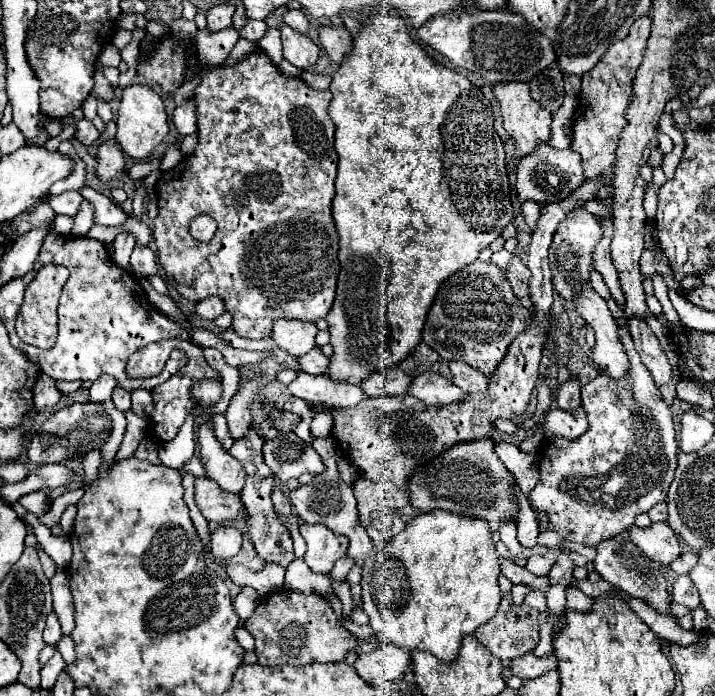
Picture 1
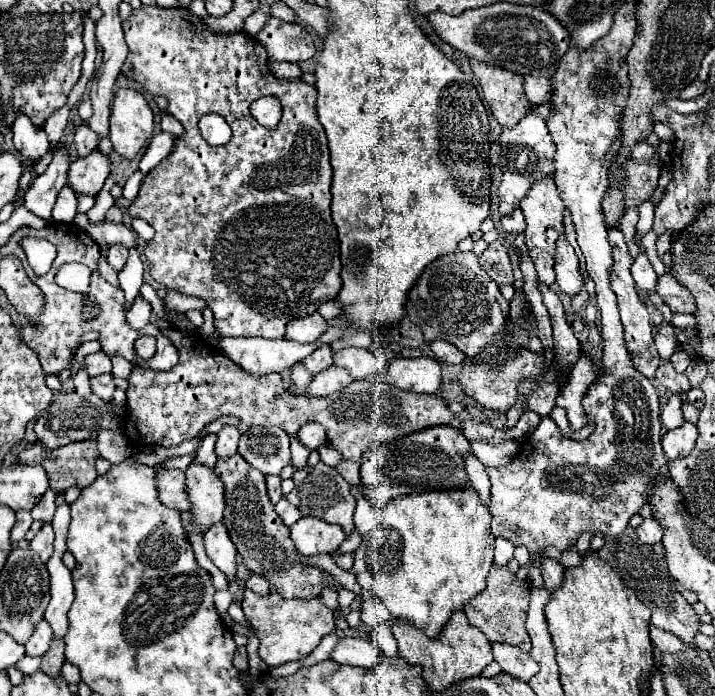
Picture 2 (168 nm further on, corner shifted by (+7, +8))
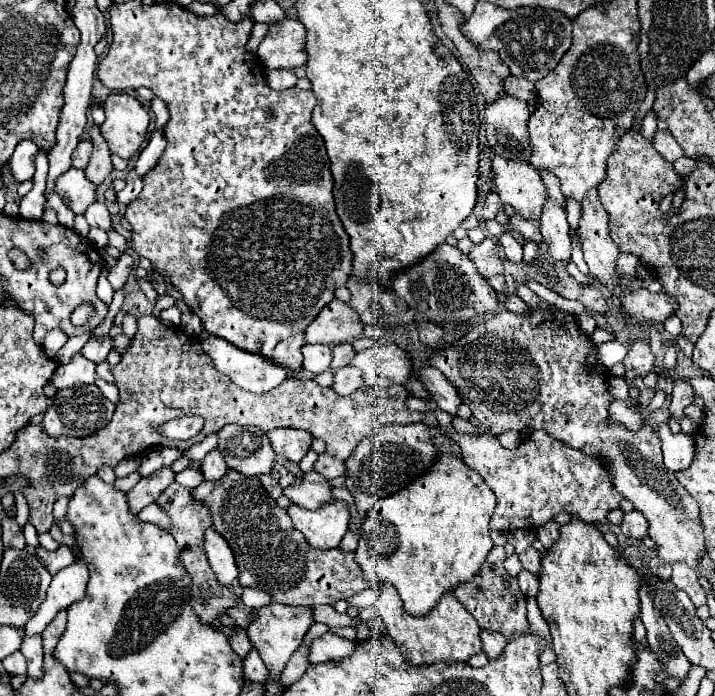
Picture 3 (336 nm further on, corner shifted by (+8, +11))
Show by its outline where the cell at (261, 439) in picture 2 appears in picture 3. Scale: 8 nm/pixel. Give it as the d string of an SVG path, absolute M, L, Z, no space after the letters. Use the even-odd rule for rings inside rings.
M225 425L219 431L219 449L225 449L229 469L245 475L271 473L275 467L275 449L267 433L257 427Z

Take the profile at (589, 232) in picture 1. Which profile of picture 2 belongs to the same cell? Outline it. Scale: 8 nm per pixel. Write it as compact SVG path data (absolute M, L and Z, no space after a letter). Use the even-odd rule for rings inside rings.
M542 178L536 180L528 194L522 198L520 202L520 210L526 218L526 232L524 232L524 242L528 246L528 254L536 266L538 272L538 280L544 284L552 284L556 280L554 274L554 250L556 250L556 240L558 236L564 232L562 226L562 216L564 216L564 204L558 198L558 190L556 184L550 178Z

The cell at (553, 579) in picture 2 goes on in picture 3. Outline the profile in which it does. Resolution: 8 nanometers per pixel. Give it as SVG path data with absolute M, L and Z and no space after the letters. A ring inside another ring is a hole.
M529 547L525 553L519 555L519 561L523 563L523 569L531 571L533 575L539 575L539 571L541 571L541 561L543 561L543 553L539 553L539 551L535 551L533 547Z

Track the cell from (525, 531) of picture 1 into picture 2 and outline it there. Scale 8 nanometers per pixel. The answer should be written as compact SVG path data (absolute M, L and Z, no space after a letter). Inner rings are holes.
M508 440L502 444L482 444L482 442L472 442L472 452L478 456L478 460L484 466L504 466L512 462L512 458L518 454L518 440Z

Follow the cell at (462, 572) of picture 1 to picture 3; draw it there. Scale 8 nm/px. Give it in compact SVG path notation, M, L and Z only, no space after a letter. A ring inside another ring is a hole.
M441 451L441 459L425 477L419 477L413 481L413 485L407 485L401 489L401 493L393 493L393 497L383 497L375 503L363 525L355 561L367 579L391 583L397 589L403 601L403 609L409 615L425 617L437 605L443 593L457 589L461 583L473 581L481 571L481 565L493 547L489 537L489 519L493 509L493 491L481 481L481 475L469 469L459 455Z

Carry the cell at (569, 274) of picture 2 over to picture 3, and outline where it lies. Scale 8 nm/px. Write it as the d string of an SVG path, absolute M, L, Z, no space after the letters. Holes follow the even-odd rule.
M547 201L543 215L541 215L541 235L547 243L547 251L555 261L569 261L571 259L571 235L565 211L555 203Z

